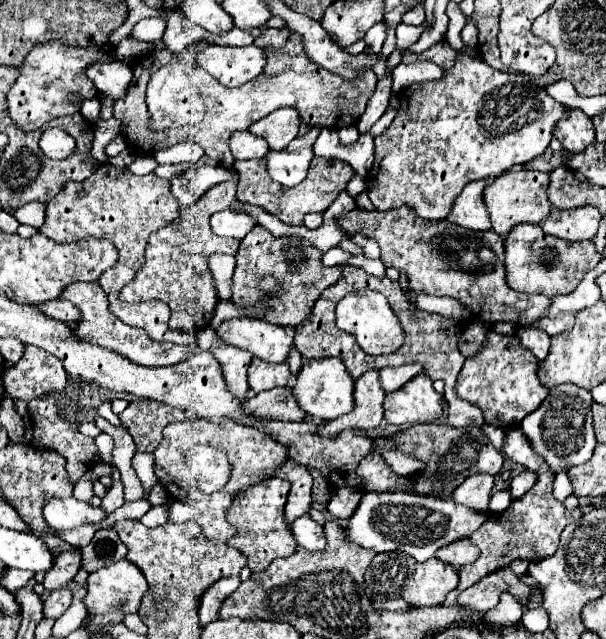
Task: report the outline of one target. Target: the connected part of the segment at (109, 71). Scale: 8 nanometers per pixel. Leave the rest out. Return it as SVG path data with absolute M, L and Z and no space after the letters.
M111 60L105 64L91 64L87 72L89 72L87 76L95 84L95 88L107 96L107 102L101 110L101 118L111 118L113 116L113 102L125 94L125 88L129 86L129 82L133 78L129 64L119 62L119 60Z

